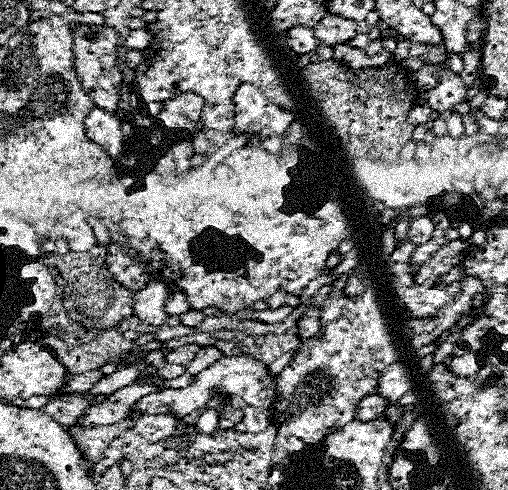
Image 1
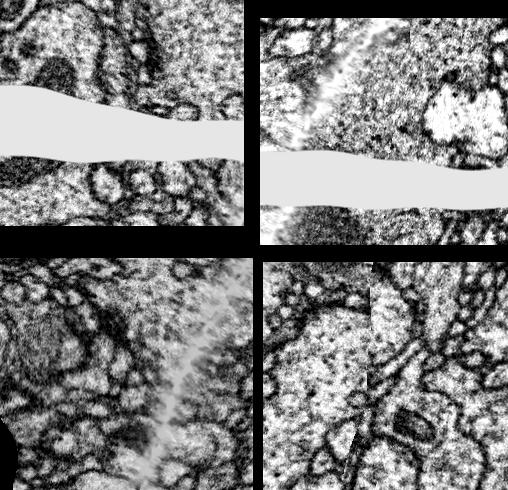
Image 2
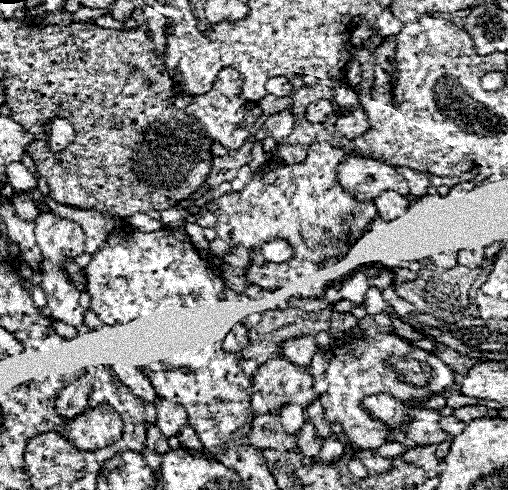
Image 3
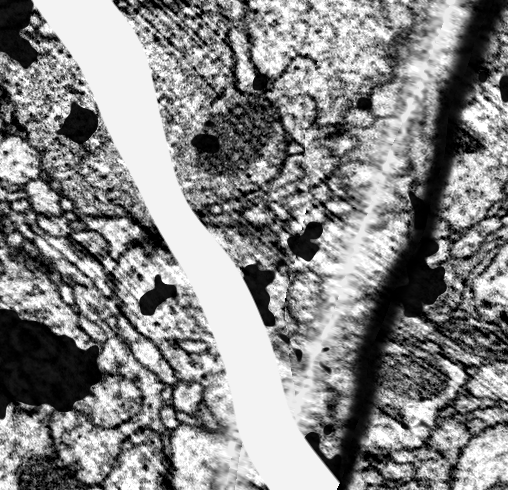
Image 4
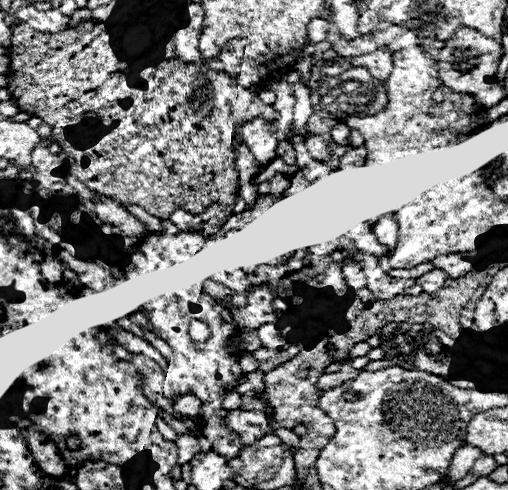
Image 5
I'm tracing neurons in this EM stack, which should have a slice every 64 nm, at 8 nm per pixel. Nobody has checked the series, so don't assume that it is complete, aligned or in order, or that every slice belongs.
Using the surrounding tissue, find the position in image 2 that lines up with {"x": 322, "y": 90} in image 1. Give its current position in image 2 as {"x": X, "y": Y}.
{"x": 395, "y": 70}

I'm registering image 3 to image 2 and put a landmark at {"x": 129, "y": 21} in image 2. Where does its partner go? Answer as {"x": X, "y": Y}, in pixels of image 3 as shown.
{"x": 373, "y": 17}

